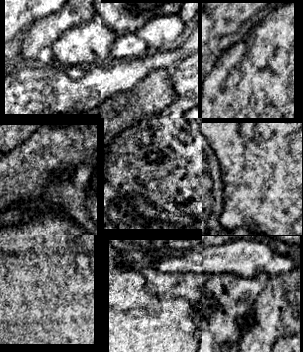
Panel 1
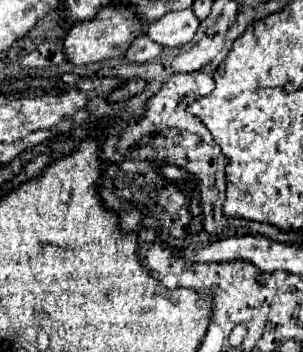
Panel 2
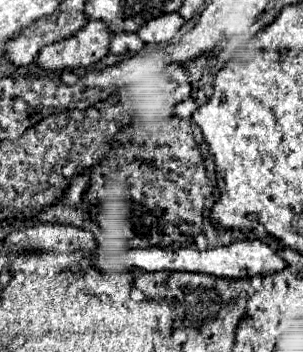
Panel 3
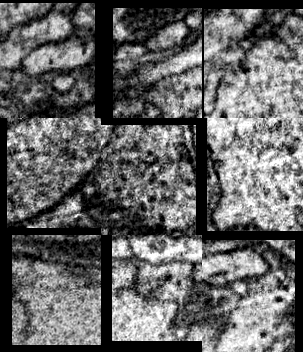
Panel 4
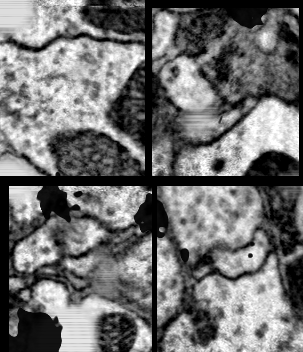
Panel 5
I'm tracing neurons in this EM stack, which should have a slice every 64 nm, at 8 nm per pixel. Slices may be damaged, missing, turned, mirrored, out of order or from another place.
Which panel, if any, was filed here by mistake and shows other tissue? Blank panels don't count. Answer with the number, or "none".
5

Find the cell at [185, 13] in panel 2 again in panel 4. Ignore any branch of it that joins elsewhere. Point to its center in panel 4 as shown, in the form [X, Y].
[174, 35]

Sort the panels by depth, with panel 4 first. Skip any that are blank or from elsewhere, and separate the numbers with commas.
4, 3, 1, 2

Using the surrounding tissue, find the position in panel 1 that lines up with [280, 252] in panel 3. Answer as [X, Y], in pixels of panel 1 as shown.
[277, 253]

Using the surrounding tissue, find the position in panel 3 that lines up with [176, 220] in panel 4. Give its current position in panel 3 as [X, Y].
[182, 213]

